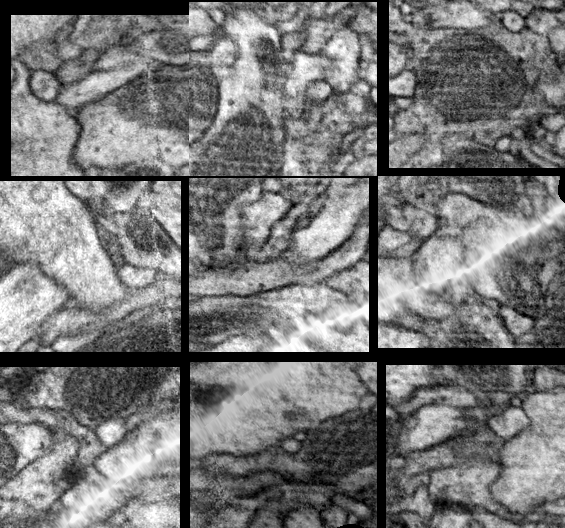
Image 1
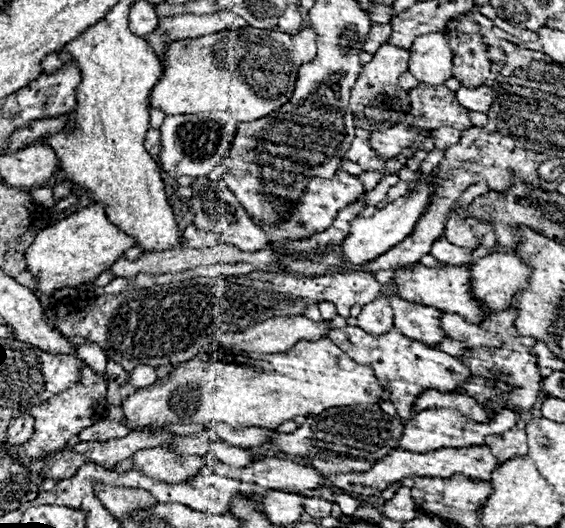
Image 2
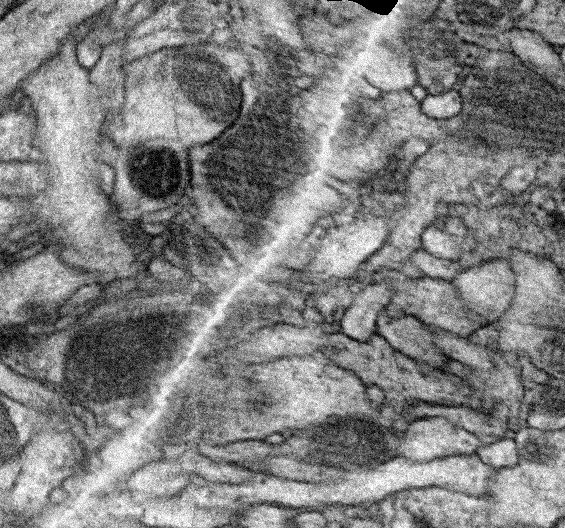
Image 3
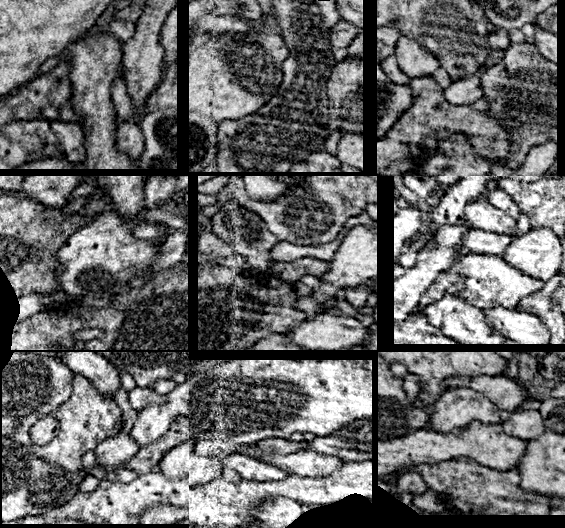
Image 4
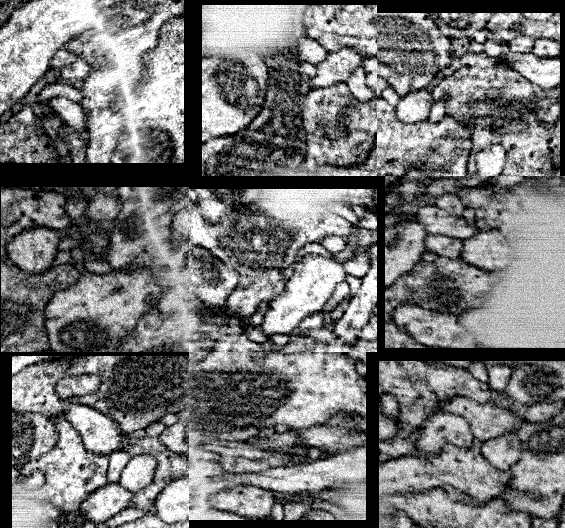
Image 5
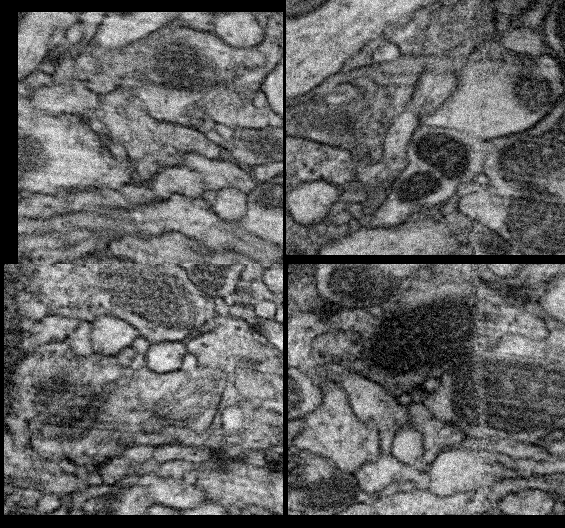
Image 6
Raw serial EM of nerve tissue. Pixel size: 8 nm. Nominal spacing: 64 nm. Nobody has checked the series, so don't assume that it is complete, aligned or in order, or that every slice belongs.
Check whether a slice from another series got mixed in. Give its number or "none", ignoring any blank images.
none

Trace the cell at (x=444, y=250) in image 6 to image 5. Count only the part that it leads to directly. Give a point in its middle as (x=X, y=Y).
(x=91, y=320)

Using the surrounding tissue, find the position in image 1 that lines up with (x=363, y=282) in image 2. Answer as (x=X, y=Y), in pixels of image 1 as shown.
(x=310, y=290)

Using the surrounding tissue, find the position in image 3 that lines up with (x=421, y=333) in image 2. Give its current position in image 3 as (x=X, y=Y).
(x=404, y=343)

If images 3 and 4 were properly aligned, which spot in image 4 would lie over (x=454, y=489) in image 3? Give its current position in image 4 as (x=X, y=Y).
(x=475, y=462)

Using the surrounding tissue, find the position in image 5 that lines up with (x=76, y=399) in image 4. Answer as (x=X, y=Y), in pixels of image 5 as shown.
(x=62, y=449)

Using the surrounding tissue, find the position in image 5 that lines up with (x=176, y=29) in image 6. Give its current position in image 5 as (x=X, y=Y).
(x=434, y=259)

